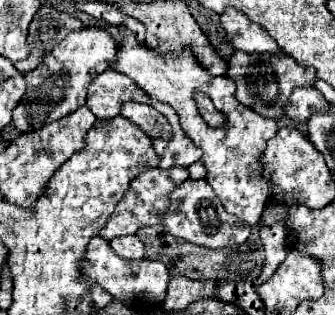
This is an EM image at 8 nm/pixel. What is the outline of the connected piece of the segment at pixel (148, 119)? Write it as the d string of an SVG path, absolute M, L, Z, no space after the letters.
M130 102L124 104L124 108L120 110L122 116L126 116L128 120L132 120L134 124L138 124L150 138L168 138L172 134L170 124L164 120L164 116L160 116L160 112L156 112L152 106L148 104L140 104L140 102Z

